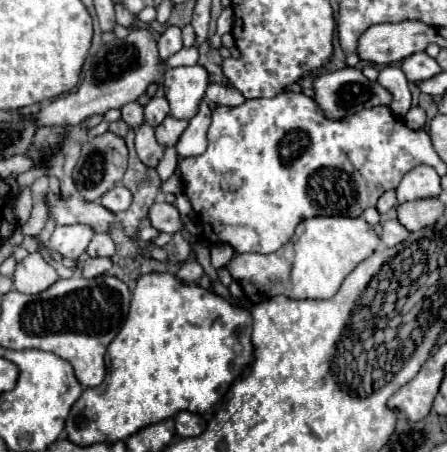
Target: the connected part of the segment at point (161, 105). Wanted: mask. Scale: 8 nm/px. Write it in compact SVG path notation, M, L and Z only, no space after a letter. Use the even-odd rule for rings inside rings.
M153 97L145 105L145 123L149 123L151 127L161 125L167 115L169 115L169 103L165 97Z

